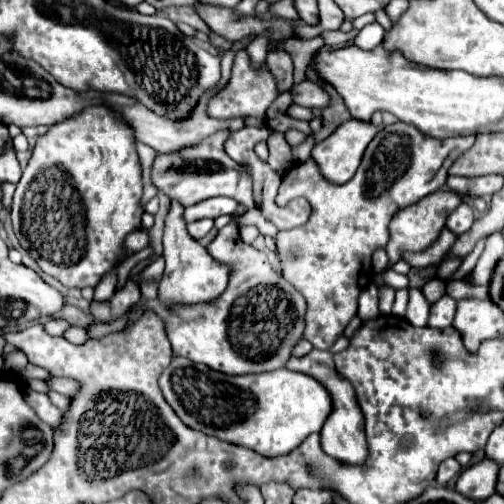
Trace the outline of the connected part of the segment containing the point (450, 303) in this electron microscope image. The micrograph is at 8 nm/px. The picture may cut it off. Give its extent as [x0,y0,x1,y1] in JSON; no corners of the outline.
[428,296,456,328]

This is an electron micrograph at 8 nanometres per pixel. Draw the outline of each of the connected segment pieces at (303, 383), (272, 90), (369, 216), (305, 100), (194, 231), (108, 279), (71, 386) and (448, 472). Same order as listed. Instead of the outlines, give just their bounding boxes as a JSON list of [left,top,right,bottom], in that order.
[[160,358,332,457],[208,50,278,118],[276,122,474,350],[290,80,328,108],[188,220,214,240],[94,270,116,302],[48,378,80,398],[436,458,462,486]]

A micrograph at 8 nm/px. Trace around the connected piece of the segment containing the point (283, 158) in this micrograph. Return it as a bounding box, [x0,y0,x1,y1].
[268,132,292,170]

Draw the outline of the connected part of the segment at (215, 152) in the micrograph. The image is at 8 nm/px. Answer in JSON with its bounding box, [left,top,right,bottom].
[152,132,256,210]

